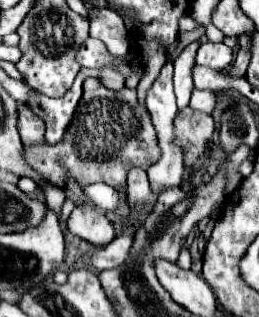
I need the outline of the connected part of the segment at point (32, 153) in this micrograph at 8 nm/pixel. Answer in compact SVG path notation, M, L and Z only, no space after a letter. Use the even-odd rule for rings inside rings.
M85 79L77 113L57 145L25 147L27 163L49 183L65 187L67 179L73 177L81 189L95 181L123 189L127 187L127 173L131 167L149 169L149 165L155 165L157 157L161 157L157 133L149 111L137 101L135 89L123 87L113 91L103 87L99 79Z

